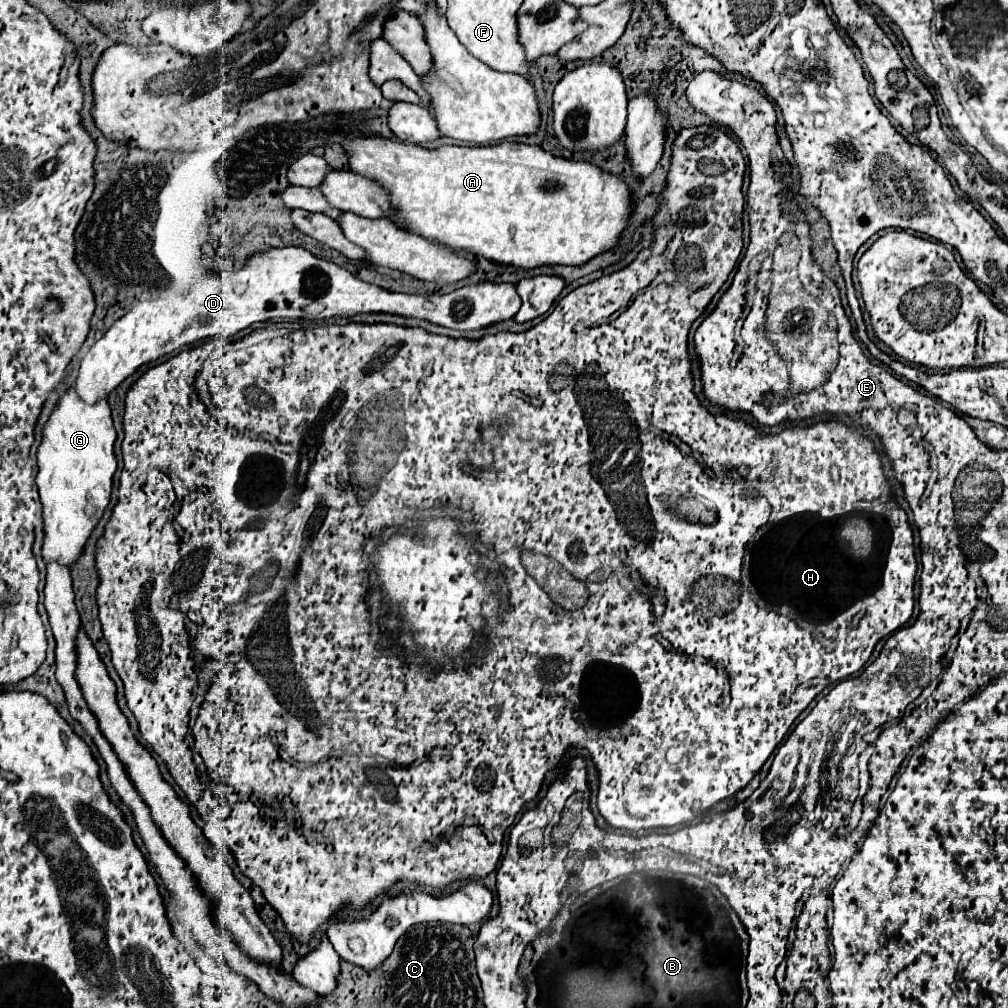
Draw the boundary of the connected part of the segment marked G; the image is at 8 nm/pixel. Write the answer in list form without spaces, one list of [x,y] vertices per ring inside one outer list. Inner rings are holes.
[[[76,386],[68,388],[64,396],[54,406],[48,422],[42,428],[42,442],[38,446],[38,474],[36,484],[40,492],[40,502],[44,506],[44,562],[60,562],[60,564],[72,564],[80,554],[88,540],[88,534],[98,524],[98,518],[102,518],[104,508],[110,502],[112,492],[112,476],[116,472],[116,456],[114,456],[114,440],[116,430],[112,426],[112,412],[108,400],[98,400],[96,404],[88,404],[80,400],[76,394]]]

